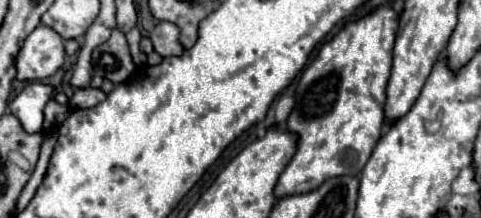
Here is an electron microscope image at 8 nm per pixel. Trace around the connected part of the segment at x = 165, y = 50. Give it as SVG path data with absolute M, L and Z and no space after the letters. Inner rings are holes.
M159 22L149 38L159 56L177 56L183 52L183 46L179 44L179 28L173 22Z

